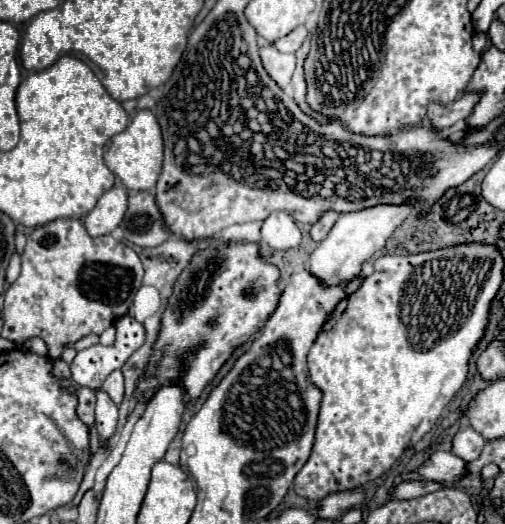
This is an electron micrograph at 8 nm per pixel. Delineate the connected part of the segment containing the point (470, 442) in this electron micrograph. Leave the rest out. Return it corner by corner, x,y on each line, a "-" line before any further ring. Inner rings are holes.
464,427
452,439
452,453
456,453
456,457
464,461
472,461
480,455
484,445
486,439
480,437
480,433
476,433
472,427

